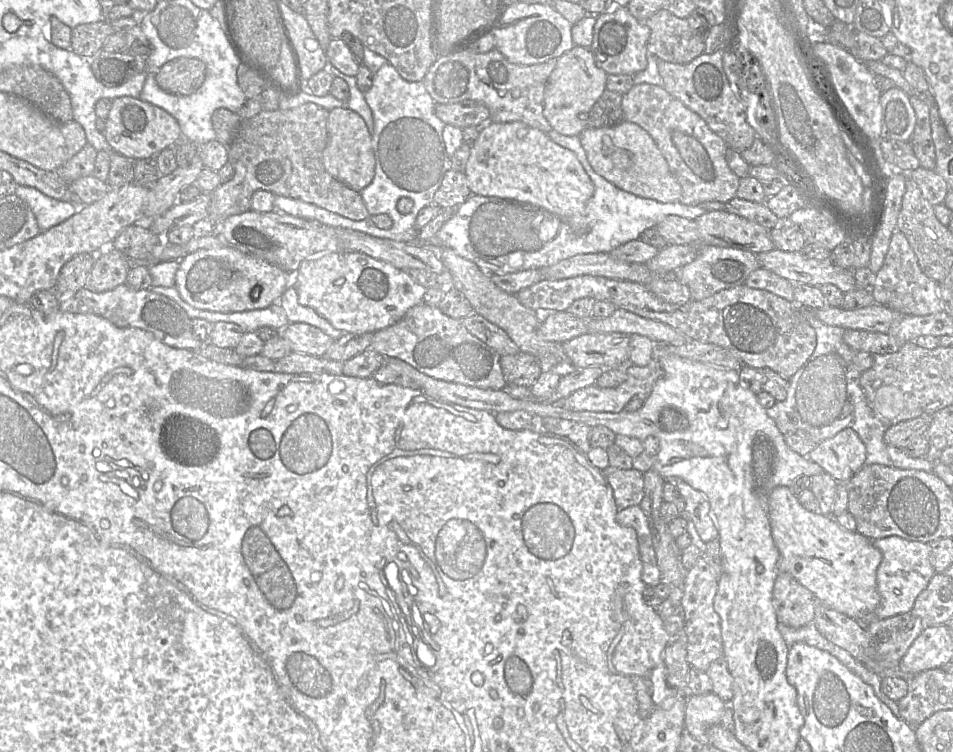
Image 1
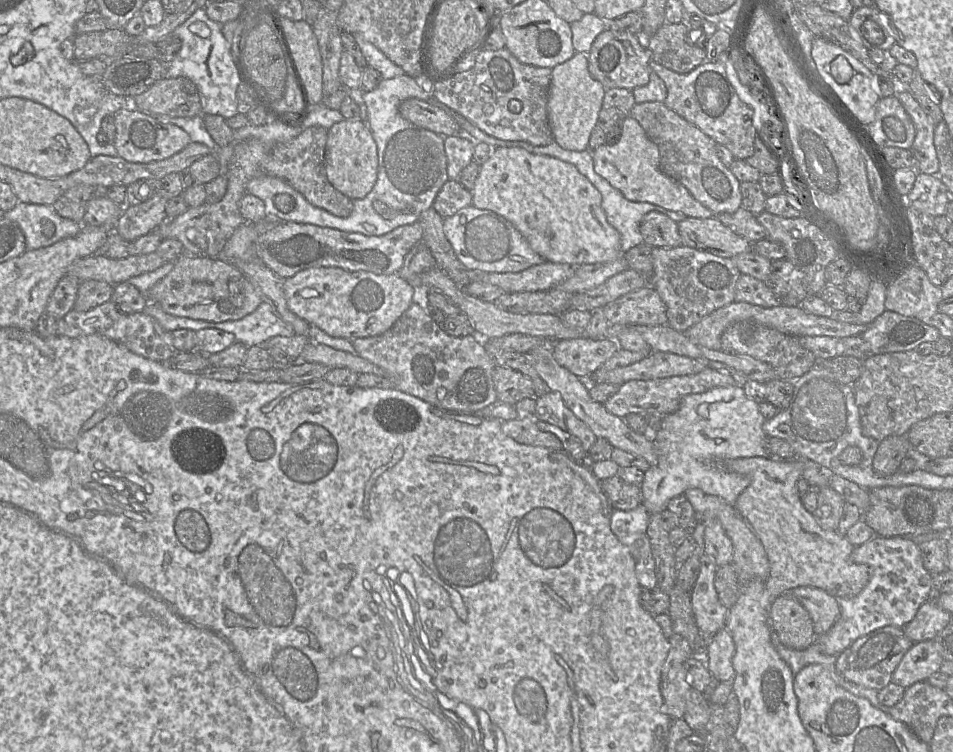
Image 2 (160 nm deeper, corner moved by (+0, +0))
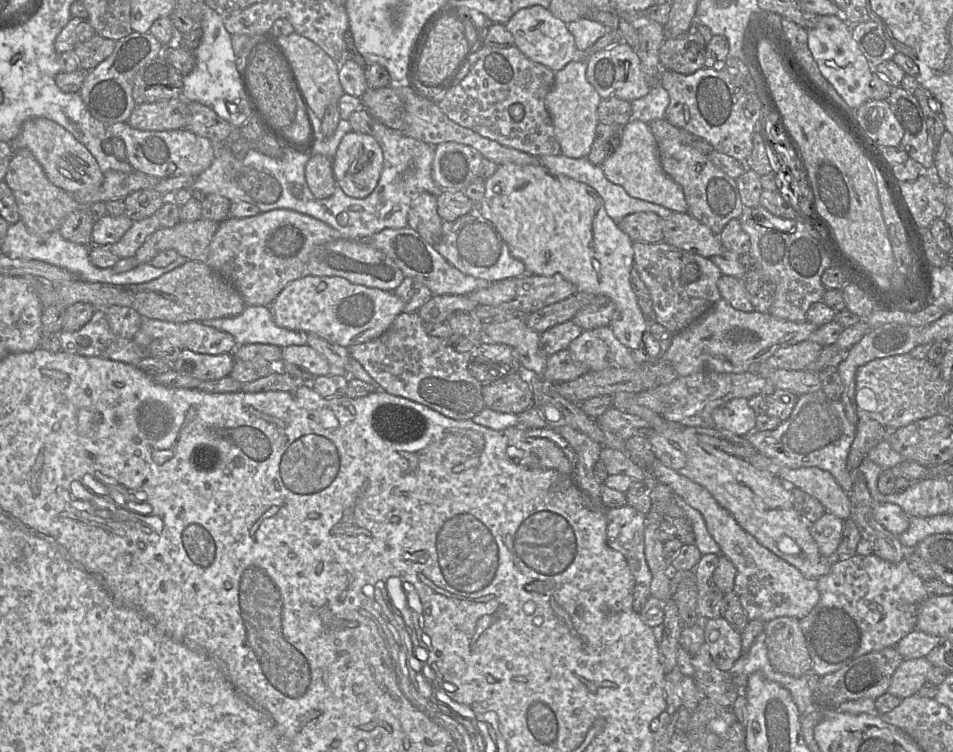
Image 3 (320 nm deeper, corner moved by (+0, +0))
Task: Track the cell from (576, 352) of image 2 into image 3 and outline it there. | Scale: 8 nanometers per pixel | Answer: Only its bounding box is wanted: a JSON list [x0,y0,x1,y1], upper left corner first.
[542,348,588,383]

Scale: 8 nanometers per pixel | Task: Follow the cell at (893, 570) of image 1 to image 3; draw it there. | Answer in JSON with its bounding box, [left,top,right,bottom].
[800,554,929,677]

